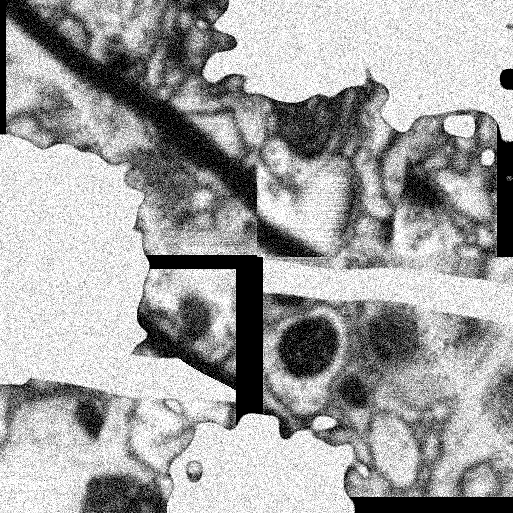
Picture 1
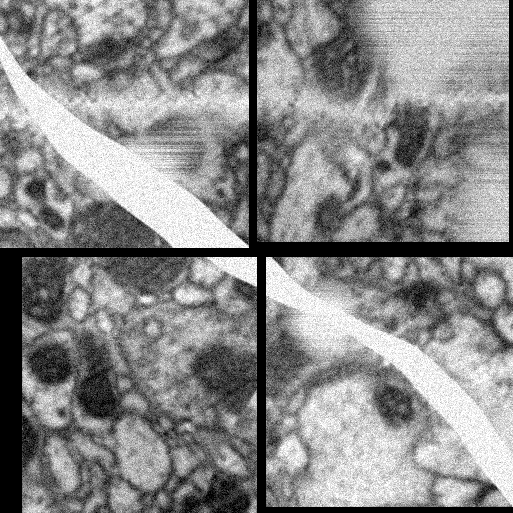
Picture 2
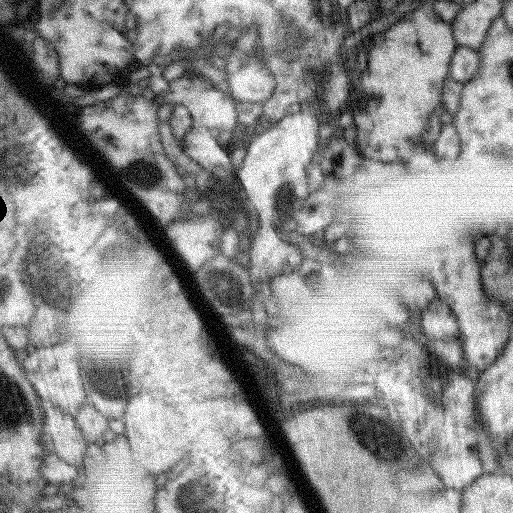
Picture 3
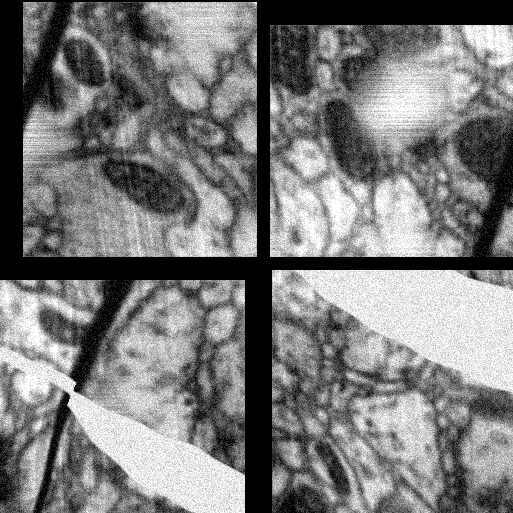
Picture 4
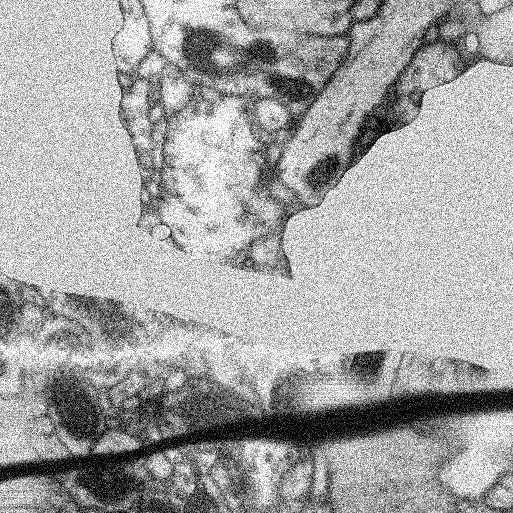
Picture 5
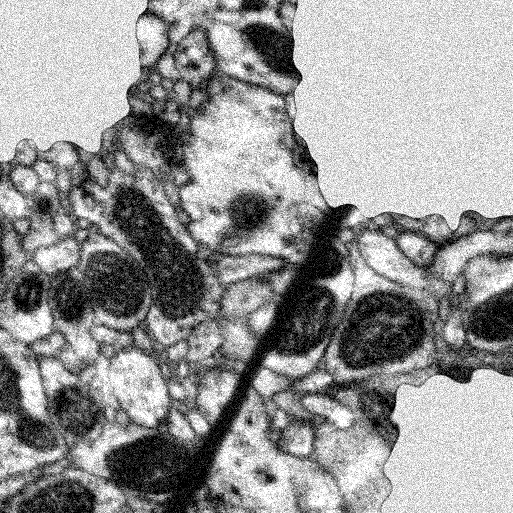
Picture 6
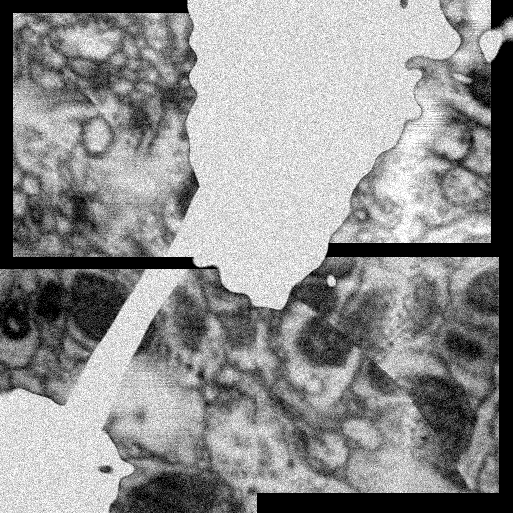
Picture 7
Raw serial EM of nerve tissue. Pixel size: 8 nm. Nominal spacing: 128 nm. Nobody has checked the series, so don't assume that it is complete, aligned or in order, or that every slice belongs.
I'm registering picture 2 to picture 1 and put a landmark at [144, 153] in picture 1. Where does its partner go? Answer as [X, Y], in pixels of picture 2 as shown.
[112, 210]

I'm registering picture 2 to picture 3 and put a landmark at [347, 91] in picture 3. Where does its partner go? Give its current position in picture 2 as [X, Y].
[371, 82]

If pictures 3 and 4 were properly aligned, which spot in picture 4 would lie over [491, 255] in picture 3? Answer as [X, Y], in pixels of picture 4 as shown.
[244, 49]

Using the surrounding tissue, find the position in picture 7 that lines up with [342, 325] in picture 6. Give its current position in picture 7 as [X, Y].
[352, 322]

